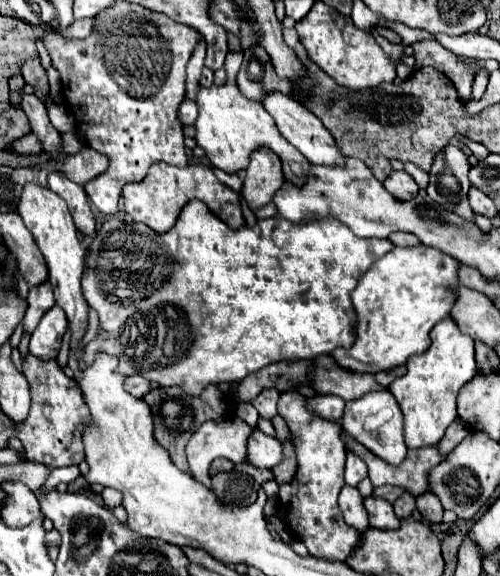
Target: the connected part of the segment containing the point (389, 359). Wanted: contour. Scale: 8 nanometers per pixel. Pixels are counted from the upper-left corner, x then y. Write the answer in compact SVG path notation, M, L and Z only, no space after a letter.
M414 245L414 247L394 247L382 259L378 259L358 281L358 287L352 291L352 303L358 313L356 325L356 343L348 349L338 349L332 357L342 363L342 367L350 367L350 371L358 373L378 373L388 371L398 365L404 365L410 355L424 353L430 347L430 329L446 319L456 303L458 297L458 261L450 255L438 251L436 247L428 245Z

